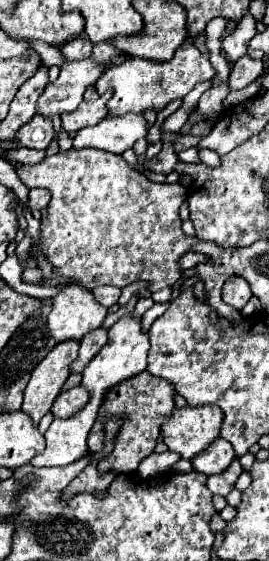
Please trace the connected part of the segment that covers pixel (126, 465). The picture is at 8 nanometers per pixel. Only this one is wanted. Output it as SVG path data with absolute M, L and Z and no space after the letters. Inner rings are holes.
M148 371L128 379L128 381L122 381L120 385L116 385L114 389L108 391L102 407L100 407L100 413L98 413L98 421L96 425L92 427L92 433L88 435L88 447L90 451L94 453L100 453L104 449L104 437L106 437L106 423L110 419L118 419L120 421L120 429L118 429L118 435L114 439L114 449L112 453L108 453L106 457L102 457L98 461L98 469L102 473L108 473L108 471L116 471L116 473L134 473L138 469L138 463L148 457L154 447L156 447L156 441L158 441L158 435L160 435L160 429L162 429L162 423L172 415L174 411L174 397L176 397L176 389L170 381L164 381L160 377L152 377Z

